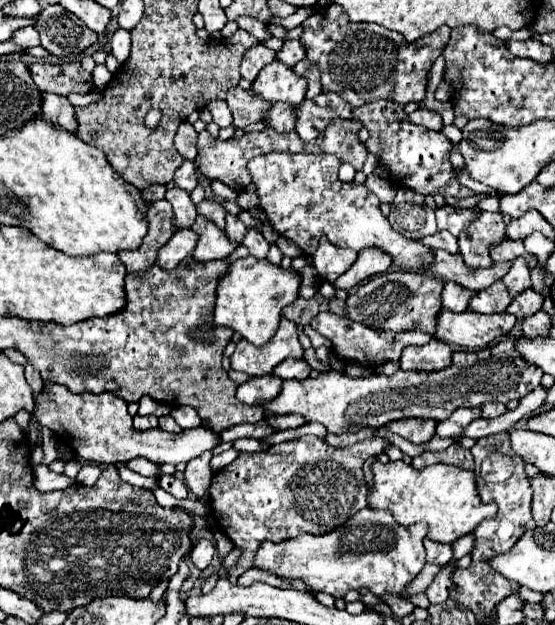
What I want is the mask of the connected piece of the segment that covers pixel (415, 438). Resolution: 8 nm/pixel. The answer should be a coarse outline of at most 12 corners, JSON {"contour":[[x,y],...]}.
{"contour":[[407,418],[387,430],[413,444],[435,436],[435,420]]}

